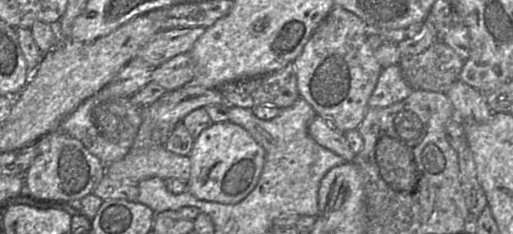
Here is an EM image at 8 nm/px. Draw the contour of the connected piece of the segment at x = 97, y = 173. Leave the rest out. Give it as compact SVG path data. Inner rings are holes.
M60 130L50 132L36 142L39 155L24 173L25 192L49 200L79 200L89 194L102 180L106 167L80 142Z

